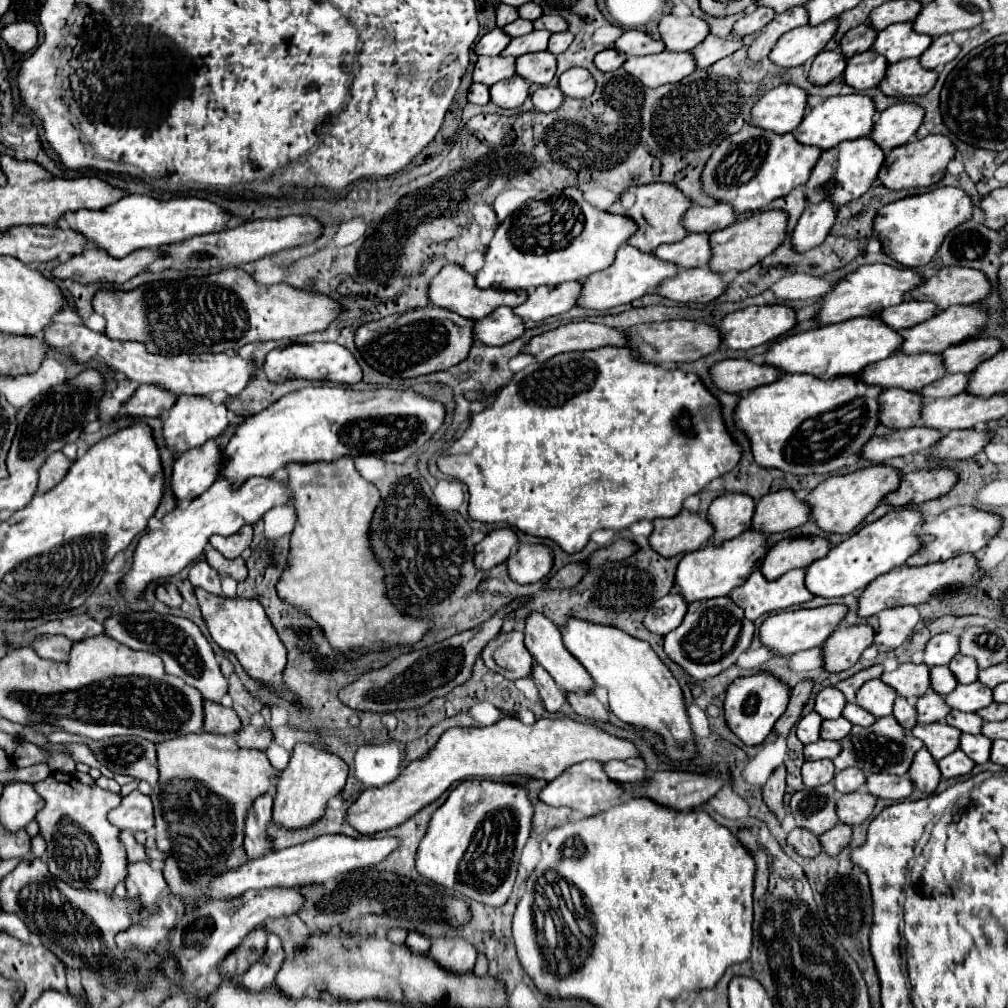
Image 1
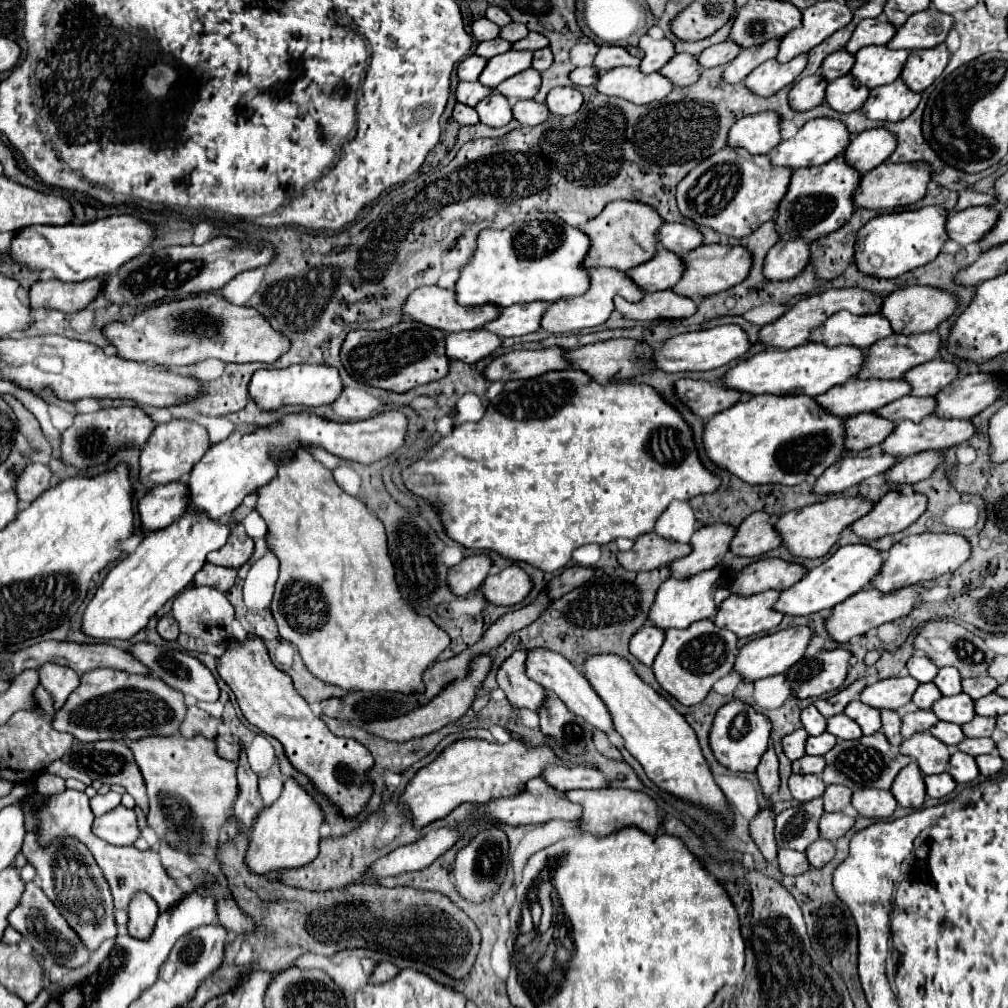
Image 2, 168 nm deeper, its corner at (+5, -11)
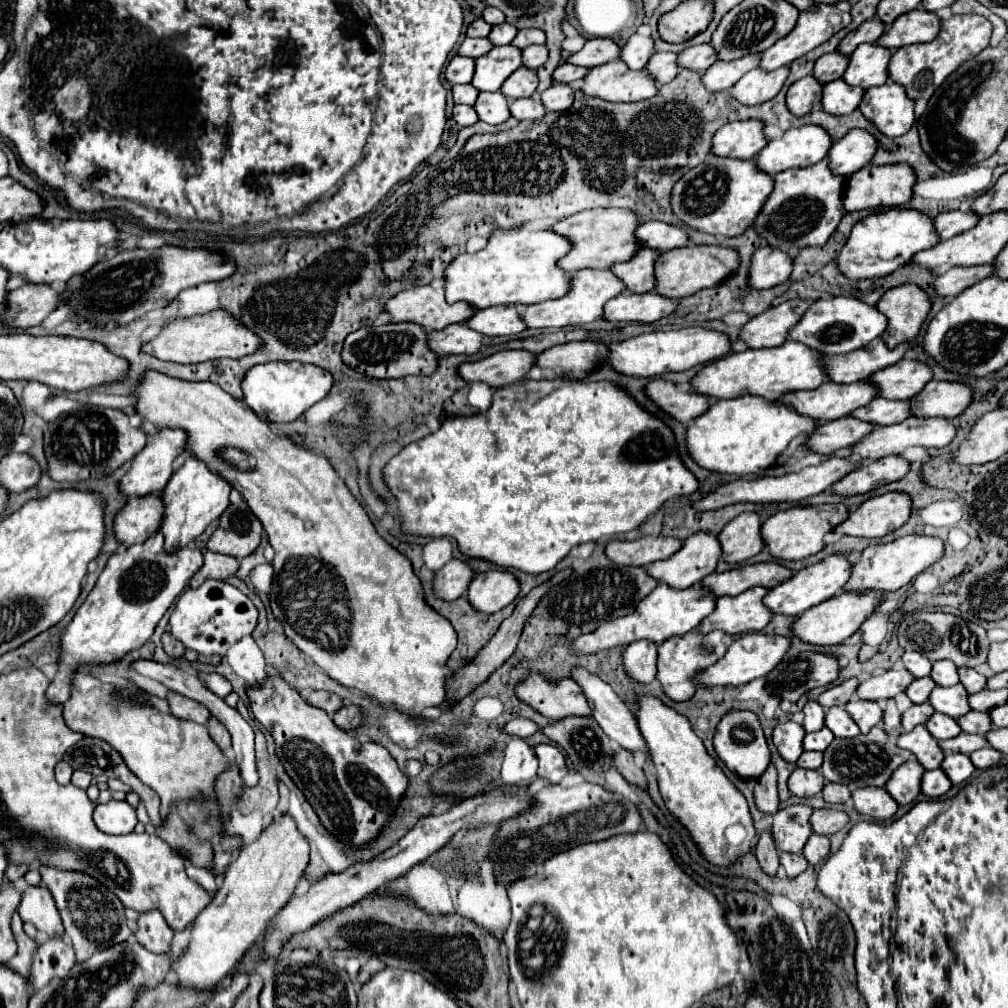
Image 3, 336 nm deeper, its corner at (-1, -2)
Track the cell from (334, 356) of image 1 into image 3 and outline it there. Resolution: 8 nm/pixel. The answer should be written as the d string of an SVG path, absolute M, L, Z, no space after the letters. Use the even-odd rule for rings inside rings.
M267 362L253 366L241 380L243 400L261 418L269 422L293 422L315 402L323 400L333 386L333 376L323 368L299 362Z

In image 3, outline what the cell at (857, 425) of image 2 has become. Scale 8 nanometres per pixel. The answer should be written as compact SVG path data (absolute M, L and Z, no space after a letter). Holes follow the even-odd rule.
M845 416L829 424L817 424L815 432L805 440L805 448L815 454L833 454L837 448L849 448L873 430L871 424Z

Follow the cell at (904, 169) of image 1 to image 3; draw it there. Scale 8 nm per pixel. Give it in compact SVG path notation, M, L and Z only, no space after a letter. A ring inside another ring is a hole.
M891 164L891 166L865 166L859 172L851 174L847 178L845 194L843 194L843 210L845 212L859 212L859 210L875 210L879 206L883 208L897 208L903 206L913 192L915 174L905 164Z

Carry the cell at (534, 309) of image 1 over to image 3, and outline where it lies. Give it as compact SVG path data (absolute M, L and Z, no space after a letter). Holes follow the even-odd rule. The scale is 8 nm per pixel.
M513 304L475 310L473 316L465 320L465 324L467 328L485 336L509 336L525 330L525 324L517 316L517 308Z

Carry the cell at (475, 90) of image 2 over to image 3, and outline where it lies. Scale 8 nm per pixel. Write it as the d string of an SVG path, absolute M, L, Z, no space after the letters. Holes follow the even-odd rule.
M463 84L463 86L453 86L453 88L451 88L451 94L453 94L453 102L455 102L455 104L473 106L479 92L477 92L471 84Z

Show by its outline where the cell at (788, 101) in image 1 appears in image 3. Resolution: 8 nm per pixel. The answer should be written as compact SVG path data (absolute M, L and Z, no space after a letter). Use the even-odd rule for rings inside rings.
M741 120L725 124L713 136L711 154L739 158L739 160L755 158L757 152L761 152L761 148L767 142L763 126L765 124L761 120Z

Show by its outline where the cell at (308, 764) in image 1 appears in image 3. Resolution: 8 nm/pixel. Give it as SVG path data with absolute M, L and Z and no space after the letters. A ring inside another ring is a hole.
M283 816L277 824L265 828L259 840L241 850L211 904L193 922L187 948L171 964L171 978L177 980L181 988L199 992L219 986L235 970L245 952L263 938L273 916L289 902L307 864L309 844L291 816Z

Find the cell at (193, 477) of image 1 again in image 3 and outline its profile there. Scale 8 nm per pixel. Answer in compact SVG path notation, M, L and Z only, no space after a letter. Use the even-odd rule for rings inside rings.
M135 496L127 500L125 508L121 508L113 520L115 538L123 546L145 542L153 532L157 532L157 526L161 524L161 508L163 504L159 496Z

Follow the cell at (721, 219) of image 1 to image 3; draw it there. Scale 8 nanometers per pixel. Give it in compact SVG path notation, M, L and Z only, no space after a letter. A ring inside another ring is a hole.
M653 220L653 222L643 222L637 226L637 240L641 240L643 248L667 252L667 250L685 246L687 234L671 224Z

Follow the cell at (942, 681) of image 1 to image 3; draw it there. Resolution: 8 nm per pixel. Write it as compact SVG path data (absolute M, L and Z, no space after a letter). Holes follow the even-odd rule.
M929 676L927 678L917 678L909 684L909 688L905 688L905 694L909 696L909 700L913 704L923 704L923 702L927 702L933 688L935 688L935 682L929 680Z

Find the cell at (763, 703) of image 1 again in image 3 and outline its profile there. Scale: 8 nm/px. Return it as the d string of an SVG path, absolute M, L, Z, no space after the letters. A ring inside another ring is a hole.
M733 710L719 724L713 738L713 748L725 766L743 780L757 780L769 766L769 746L763 736L759 718L749 710Z

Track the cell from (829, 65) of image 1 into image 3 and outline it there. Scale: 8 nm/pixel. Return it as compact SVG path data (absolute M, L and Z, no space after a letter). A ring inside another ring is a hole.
M813 76L797 80L786 94L786 105L795 116L805 116L811 110L817 110L821 104L821 84Z

